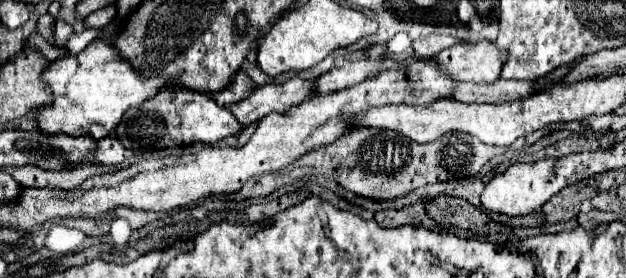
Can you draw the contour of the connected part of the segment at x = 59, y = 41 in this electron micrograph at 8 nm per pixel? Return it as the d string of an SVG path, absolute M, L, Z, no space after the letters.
M58 20L56 28L54 28L54 46L62 48L72 34L74 34L74 28L70 24L66 24L64 20Z

